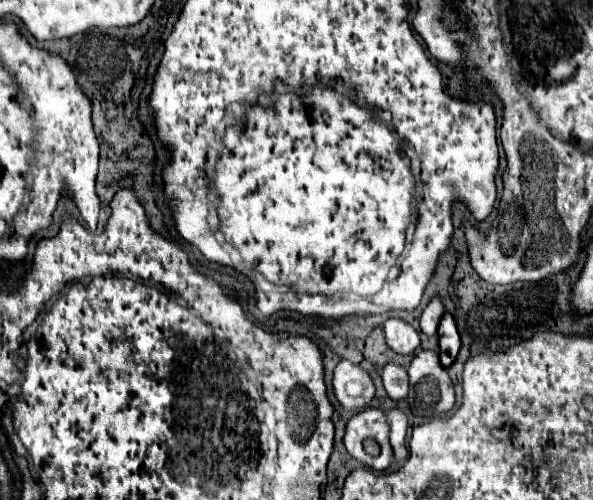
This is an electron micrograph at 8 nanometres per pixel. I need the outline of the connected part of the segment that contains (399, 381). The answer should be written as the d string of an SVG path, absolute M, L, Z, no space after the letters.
M388 363L388 365L382 369L382 381L384 381L384 389L388 391L388 395L390 395L394 401L400 401L400 399L408 397L410 379L408 379L408 367L406 367L406 365Z

